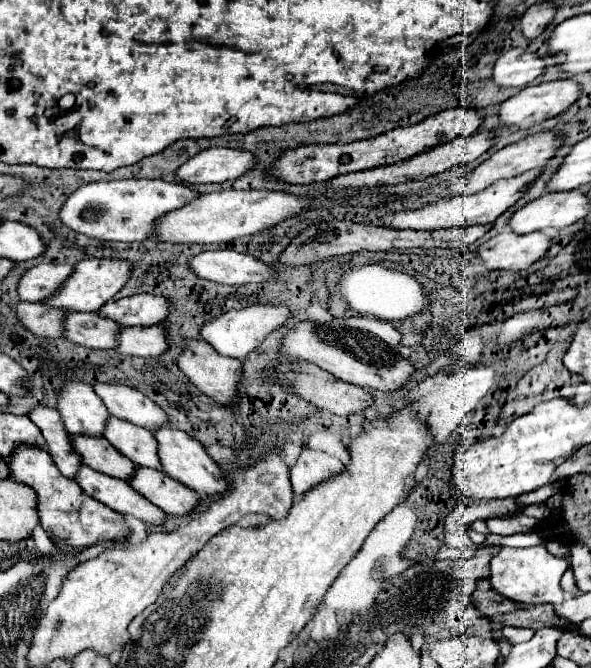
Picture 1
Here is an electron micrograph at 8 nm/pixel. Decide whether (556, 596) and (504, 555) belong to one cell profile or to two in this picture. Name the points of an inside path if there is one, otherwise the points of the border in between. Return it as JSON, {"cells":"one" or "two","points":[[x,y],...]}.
{"cells":"one","points":[[519,556]]}

